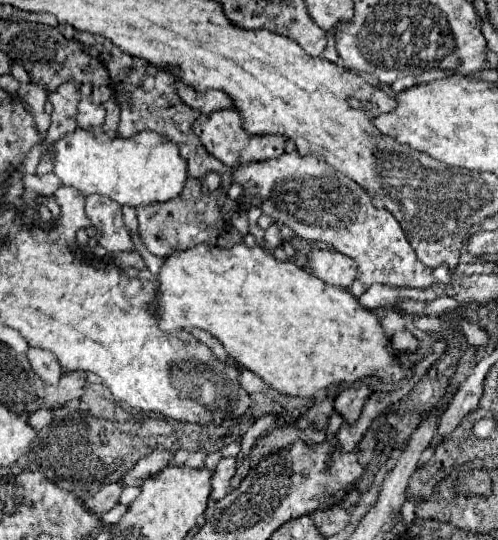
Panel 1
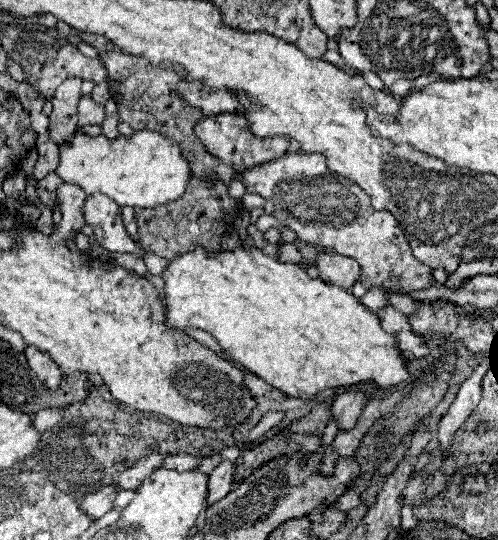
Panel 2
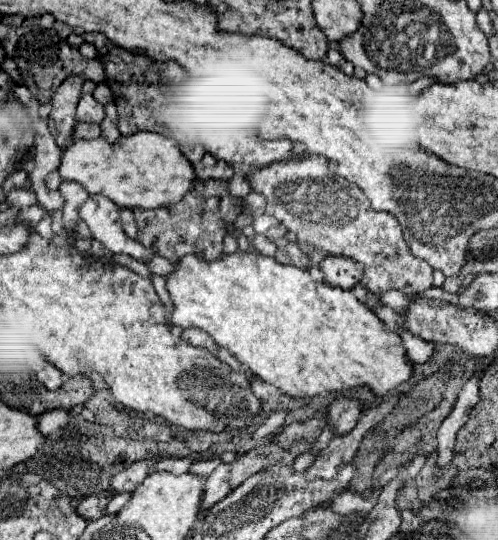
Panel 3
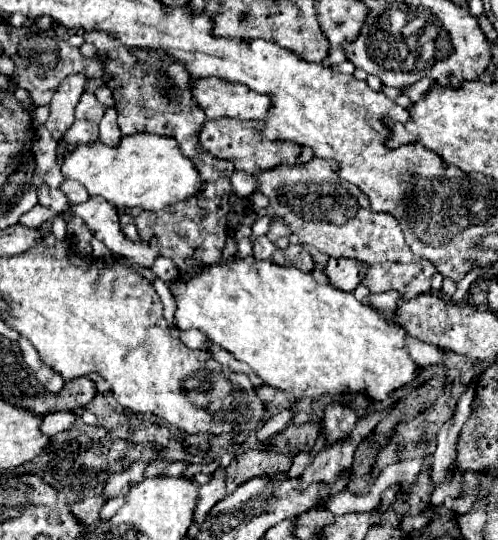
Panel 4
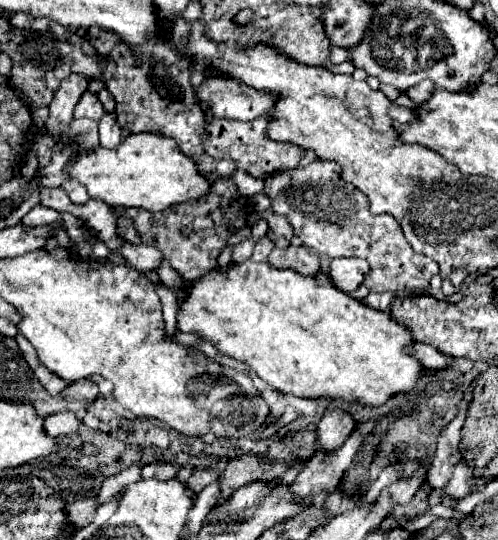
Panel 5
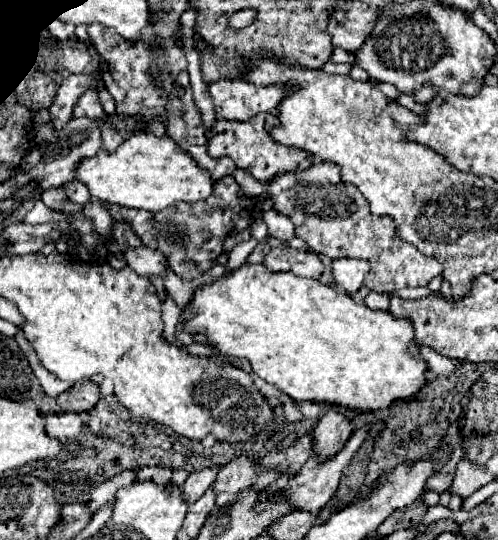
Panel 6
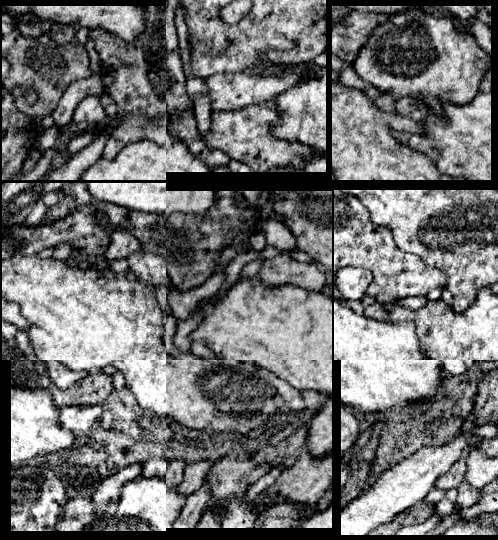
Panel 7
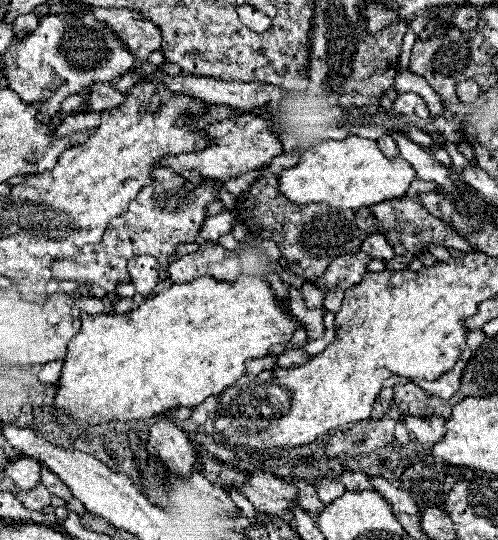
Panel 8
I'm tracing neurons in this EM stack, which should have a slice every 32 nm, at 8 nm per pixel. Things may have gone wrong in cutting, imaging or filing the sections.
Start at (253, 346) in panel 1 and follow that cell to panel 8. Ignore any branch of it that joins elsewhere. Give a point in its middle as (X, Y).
(190, 342)

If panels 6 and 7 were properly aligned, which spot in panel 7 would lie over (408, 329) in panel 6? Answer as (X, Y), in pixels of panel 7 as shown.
(409, 338)

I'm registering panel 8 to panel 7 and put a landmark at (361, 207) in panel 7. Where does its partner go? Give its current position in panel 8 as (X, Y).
(137, 198)

